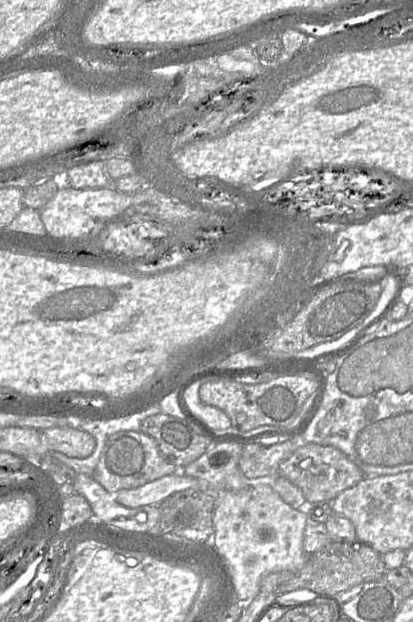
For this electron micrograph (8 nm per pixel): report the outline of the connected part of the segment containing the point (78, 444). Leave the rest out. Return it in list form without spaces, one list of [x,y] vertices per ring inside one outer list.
[[[53,427],[41,432],[41,444],[49,452],[60,452],[70,458],[86,458],[95,447],[95,438],[81,430],[70,427]]]

